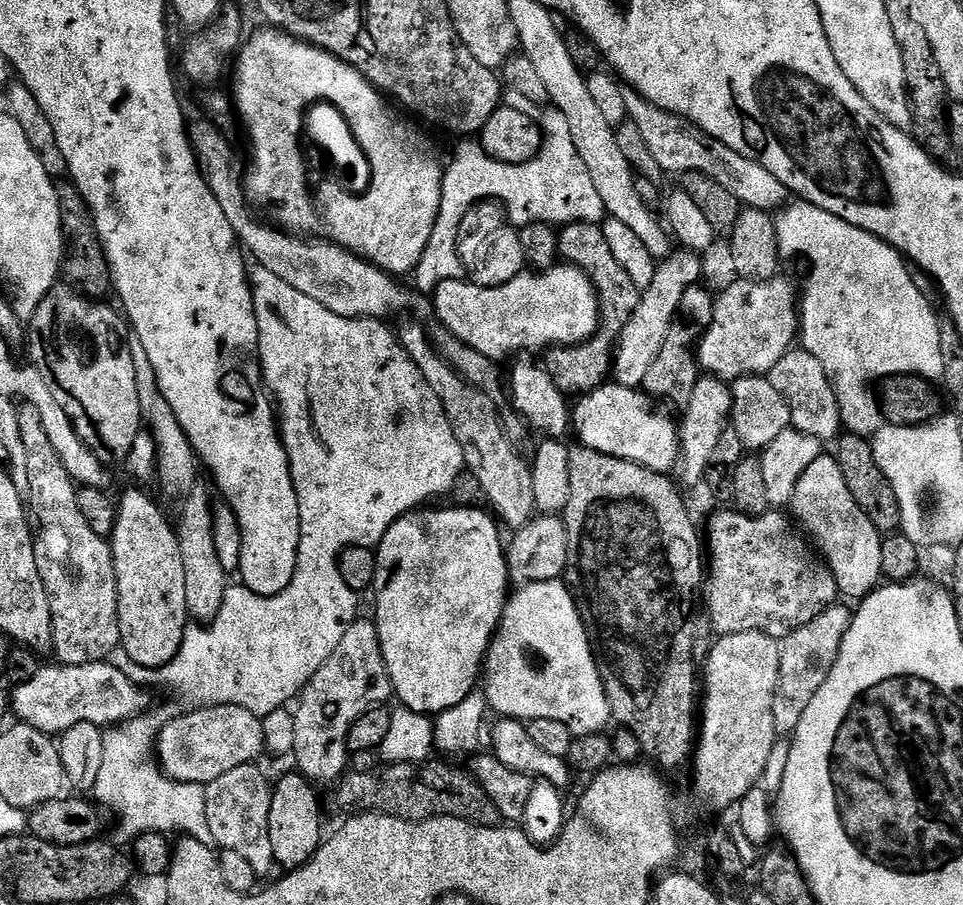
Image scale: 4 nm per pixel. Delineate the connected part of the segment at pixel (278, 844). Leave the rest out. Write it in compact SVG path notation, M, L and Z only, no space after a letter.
M292 770L289 776L282 777L280 781L275 781L270 802L270 836L274 854L278 854L276 864L286 862L286 870L301 868L319 850L325 839L324 816L320 813L320 796L316 788L313 781L296 770Z

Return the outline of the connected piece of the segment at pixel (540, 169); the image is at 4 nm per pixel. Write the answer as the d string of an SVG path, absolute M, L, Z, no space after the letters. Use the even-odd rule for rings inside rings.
M549 135L533 160L528 160L525 164L507 164L496 160L496 166L492 168L502 180L512 176L514 190L506 194L506 202L510 202L506 215L513 225L600 224L608 216L606 202L602 202L598 186L594 184L594 178L591 177L586 162L582 160L578 146L574 146L572 136Z

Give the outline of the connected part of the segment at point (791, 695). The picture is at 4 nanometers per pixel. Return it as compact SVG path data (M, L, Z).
M837 602L828 608L814 622L806 622L794 634L784 637L780 650L780 686L776 690L774 714L776 727L781 733L792 734L796 731L799 718L810 698L822 686L822 678L830 677L830 670L834 670L834 662L838 662L838 654L842 646L842 638L846 638L846 630L850 630L853 609L847 608L843 602Z

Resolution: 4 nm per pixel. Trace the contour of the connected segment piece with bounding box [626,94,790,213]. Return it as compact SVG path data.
M641 94L626 95L626 110L628 120L638 126L642 138L646 138L646 144L650 146L650 154L654 154L665 174L706 174L714 178L714 182L726 186L726 190L734 194L734 198L738 198L745 209L771 213L772 208L779 209L789 199L788 189L778 182L778 178L774 178L774 174L770 174L770 170L766 170L766 166L738 154L738 150L730 150L730 146L715 140L684 116L659 108Z

